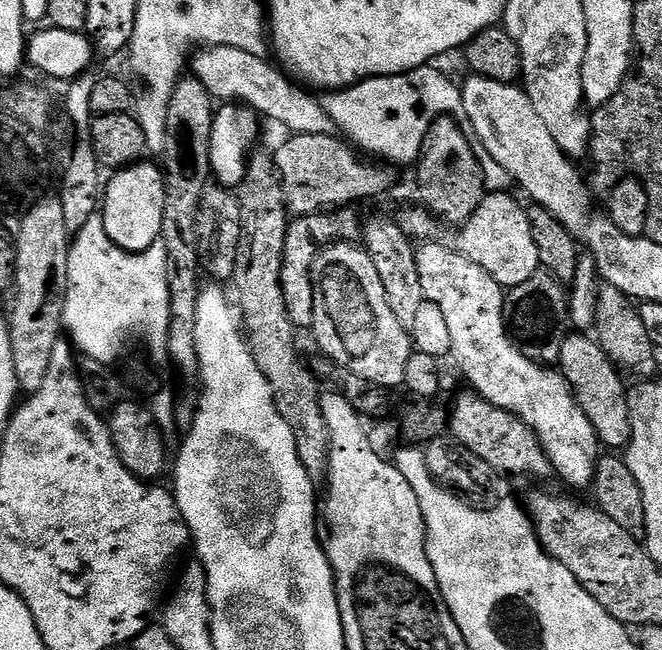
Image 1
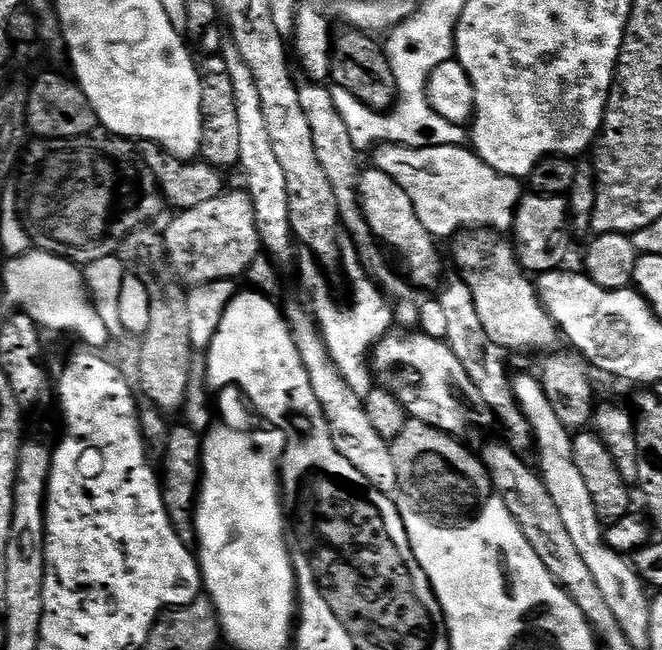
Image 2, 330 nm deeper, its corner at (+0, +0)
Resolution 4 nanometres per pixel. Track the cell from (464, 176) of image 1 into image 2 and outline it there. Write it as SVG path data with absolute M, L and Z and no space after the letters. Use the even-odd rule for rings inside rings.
M490 228L465 230L451 244L452 256L460 267L459 279L464 280L466 286L470 286L470 294L474 294L474 306L478 309L482 326L493 342L504 348L505 353L548 354L557 347L556 343L561 343L560 330L550 314L544 311L536 295L533 277L520 265L513 241L507 235L493 232Z

